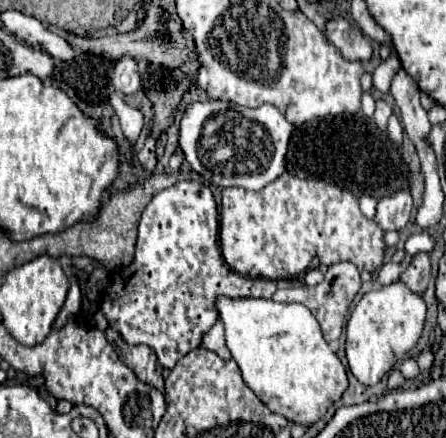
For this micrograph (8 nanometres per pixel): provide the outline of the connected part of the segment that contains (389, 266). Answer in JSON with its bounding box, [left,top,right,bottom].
[377,254,411,286]

